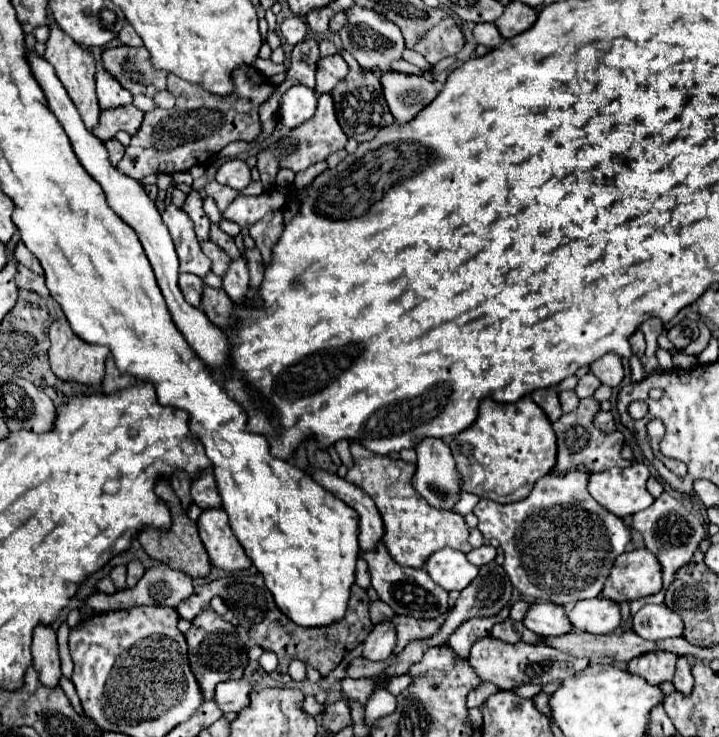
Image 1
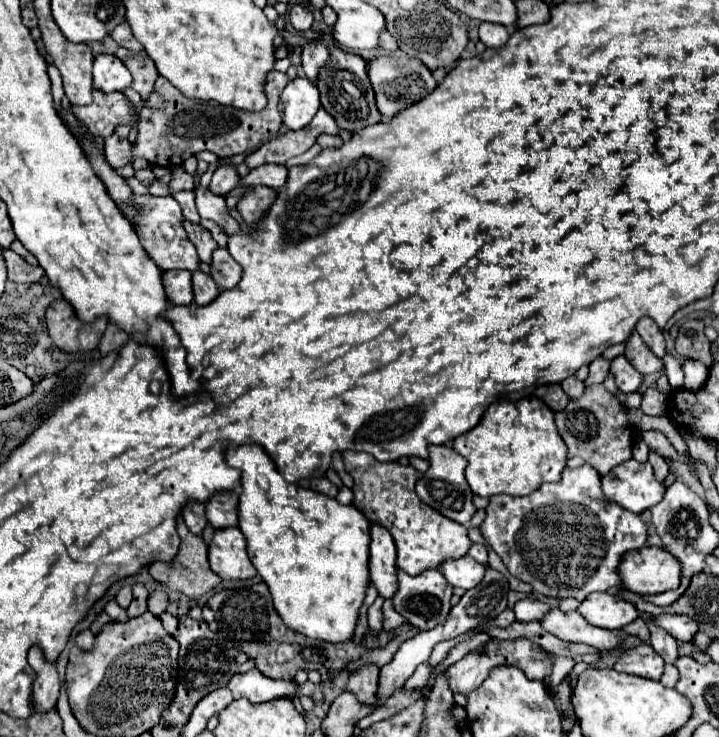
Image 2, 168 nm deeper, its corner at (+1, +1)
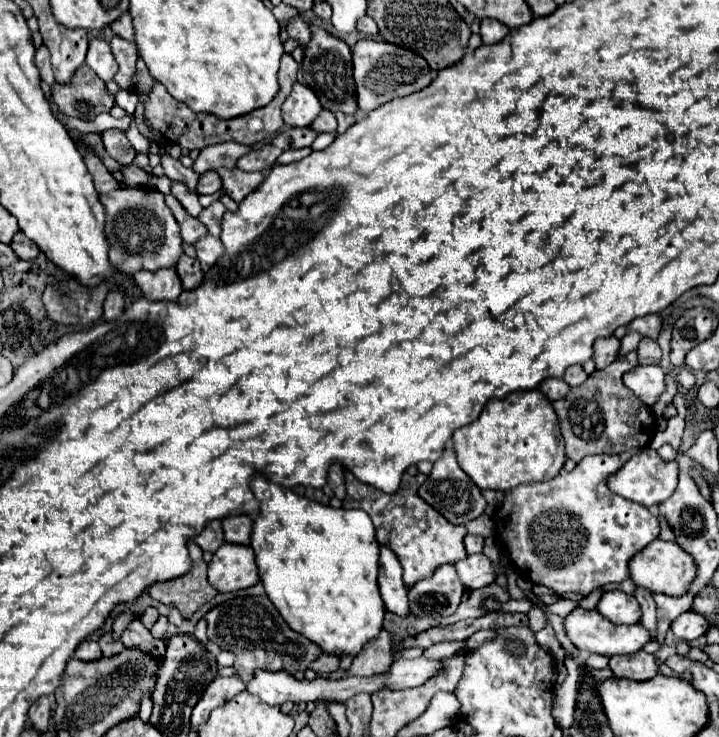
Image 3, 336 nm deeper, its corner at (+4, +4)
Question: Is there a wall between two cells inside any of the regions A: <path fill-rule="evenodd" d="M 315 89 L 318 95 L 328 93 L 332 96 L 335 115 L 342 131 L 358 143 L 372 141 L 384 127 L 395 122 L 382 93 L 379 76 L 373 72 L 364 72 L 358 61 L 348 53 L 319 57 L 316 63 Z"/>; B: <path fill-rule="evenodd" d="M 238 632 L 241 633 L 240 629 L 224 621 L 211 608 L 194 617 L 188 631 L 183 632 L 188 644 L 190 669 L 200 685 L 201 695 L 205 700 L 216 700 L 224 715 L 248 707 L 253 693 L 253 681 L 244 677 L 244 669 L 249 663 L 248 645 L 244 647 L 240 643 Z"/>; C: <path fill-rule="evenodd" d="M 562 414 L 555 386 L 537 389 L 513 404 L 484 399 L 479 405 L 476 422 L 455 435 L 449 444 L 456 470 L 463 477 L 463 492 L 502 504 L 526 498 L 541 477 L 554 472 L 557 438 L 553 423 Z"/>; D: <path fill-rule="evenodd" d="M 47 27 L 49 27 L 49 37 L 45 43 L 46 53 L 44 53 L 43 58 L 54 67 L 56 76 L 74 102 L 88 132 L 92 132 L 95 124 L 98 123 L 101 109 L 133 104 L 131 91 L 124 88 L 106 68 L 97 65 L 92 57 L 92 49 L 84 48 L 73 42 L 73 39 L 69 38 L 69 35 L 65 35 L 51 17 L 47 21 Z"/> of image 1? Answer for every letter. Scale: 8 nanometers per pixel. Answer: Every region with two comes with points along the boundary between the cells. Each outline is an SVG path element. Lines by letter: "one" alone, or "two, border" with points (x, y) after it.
A: two, border (341, 54), (348, 70), (329, 91), (330, 93)
B: two, border (243, 676), (223, 680), (214, 689), (213, 698)
C: two, border (530, 395), (542, 410), (552, 424)
D: two, border (98, 65), (94, 74), (94, 86), (98, 105), (101, 108)

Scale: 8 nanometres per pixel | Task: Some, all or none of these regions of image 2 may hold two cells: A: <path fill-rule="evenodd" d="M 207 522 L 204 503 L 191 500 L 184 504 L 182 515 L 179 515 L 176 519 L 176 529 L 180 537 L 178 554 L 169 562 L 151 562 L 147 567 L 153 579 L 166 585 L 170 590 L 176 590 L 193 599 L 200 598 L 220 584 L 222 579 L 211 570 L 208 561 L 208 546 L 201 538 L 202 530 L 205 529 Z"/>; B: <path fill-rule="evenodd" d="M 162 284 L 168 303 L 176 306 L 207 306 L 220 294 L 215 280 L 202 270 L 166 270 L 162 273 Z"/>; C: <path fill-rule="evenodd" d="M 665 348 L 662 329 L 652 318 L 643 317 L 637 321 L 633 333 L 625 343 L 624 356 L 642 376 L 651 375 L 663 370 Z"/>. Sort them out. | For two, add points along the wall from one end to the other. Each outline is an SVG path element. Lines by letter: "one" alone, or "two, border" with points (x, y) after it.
A: two, border (182, 515), (181, 518), (187, 528), (193, 533), (200, 535)
B: two, border (192, 272), (191, 287), (194, 303)
C: two, border (634, 331), (647, 346), (662, 359)

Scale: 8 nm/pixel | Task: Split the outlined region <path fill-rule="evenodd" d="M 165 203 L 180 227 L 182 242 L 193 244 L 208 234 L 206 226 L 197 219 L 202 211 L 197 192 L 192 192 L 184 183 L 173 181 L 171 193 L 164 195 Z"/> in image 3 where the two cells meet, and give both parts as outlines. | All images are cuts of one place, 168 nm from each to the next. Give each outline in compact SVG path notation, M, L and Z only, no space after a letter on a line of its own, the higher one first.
M173 181L171 184L171 194L178 199L181 203L181 207L184 207L185 211L192 217L198 217L198 214L202 211L202 205L200 205L197 192L192 192L189 187L184 183Z
M167 193L164 198L166 205L172 210L172 215L174 215L174 219L176 219L180 227L182 242L193 244L208 234L206 226L199 219L188 214L188 211L181 207L181 203L174 195Z

